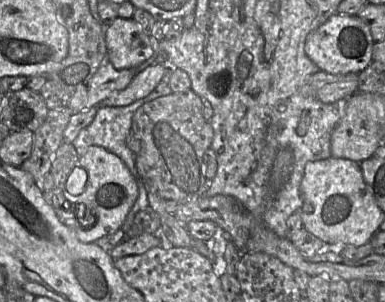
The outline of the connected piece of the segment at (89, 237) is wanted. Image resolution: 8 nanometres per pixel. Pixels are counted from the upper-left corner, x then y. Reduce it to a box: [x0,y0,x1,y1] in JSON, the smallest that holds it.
[54,146,138,243]

